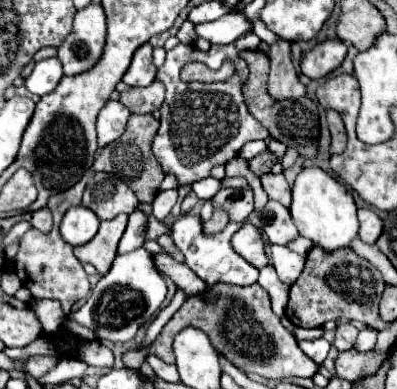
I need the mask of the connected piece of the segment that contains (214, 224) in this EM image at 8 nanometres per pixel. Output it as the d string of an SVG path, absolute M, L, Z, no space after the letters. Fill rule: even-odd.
M213 208L213 216L205 222L205 232L209 232L209 234L219 232L227 226L227 222L229 222L229 214L225 214L225 210L221 210L221 208Z

